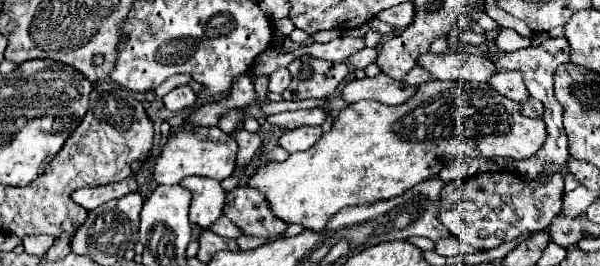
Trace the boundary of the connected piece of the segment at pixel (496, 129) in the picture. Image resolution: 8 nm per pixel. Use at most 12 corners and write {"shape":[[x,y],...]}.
{"shape":[[487,83],[347,105],[249,177],[287,225],[403,195],[463,157],[529,159],[541,117]]}

